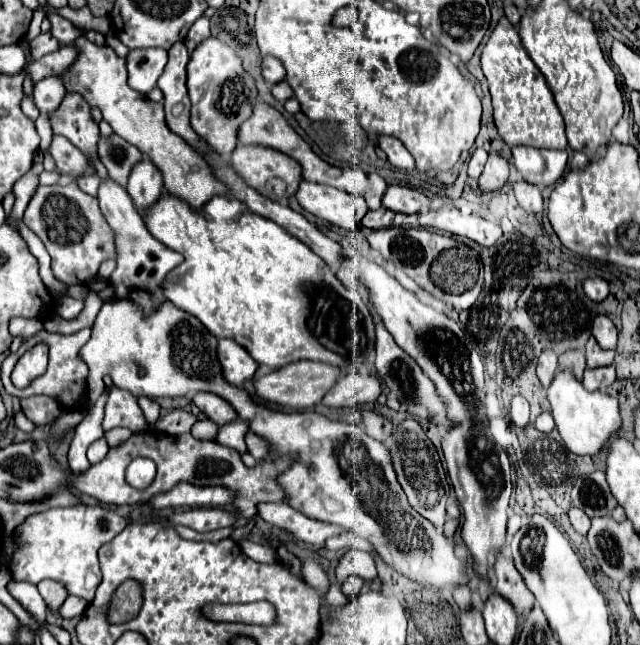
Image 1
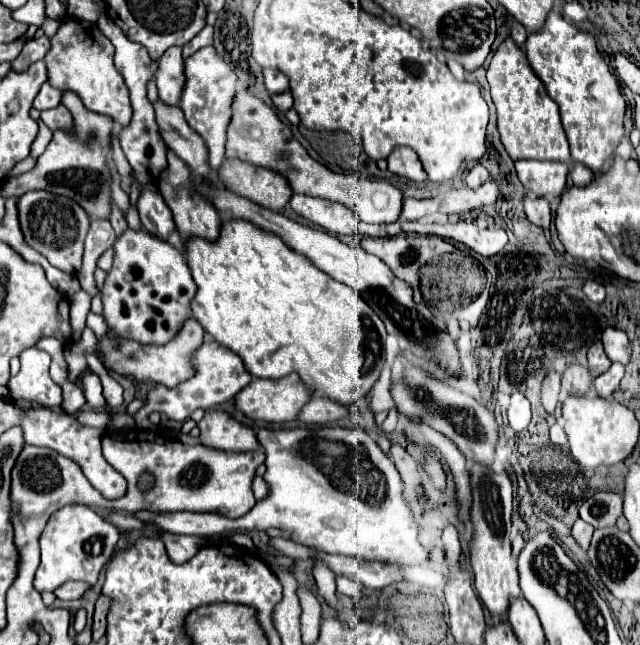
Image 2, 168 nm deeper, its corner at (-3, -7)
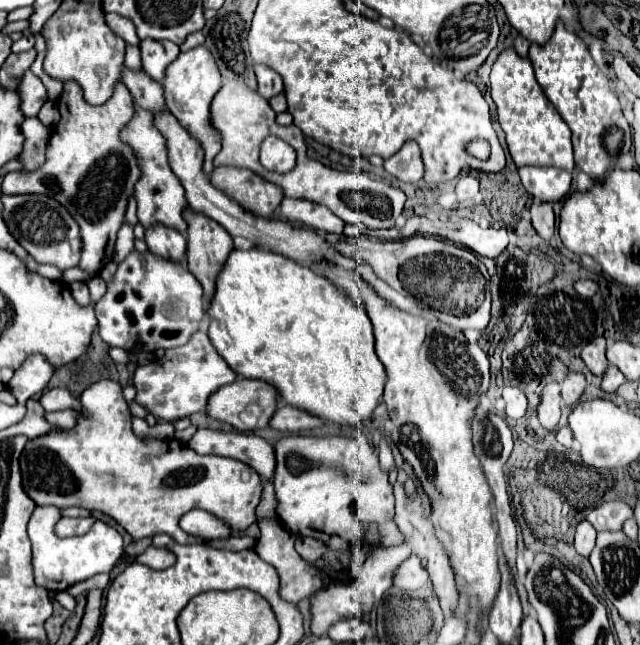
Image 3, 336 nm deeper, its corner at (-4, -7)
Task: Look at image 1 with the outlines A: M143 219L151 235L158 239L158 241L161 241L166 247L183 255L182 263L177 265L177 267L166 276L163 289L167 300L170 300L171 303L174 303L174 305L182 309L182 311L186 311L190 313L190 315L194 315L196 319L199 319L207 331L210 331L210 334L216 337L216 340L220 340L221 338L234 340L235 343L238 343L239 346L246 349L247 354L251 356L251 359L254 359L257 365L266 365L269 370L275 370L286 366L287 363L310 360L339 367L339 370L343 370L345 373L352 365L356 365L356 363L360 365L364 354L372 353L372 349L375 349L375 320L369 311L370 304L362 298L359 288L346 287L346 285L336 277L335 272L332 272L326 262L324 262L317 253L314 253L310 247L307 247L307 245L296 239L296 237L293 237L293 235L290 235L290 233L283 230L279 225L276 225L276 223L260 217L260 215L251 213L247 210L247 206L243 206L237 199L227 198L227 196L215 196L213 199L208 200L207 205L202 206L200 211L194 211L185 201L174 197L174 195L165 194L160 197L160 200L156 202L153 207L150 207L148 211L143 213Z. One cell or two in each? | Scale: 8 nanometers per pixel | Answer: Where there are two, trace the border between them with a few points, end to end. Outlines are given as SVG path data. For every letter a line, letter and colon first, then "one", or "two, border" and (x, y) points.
A: one

